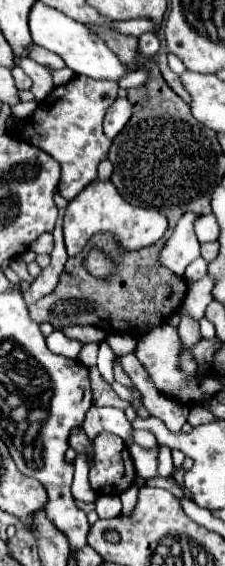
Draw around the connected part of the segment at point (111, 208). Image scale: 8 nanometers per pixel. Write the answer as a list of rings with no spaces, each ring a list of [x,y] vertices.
[[[94,181],[78,197],[74,197],[74,201],[68,203],[64,215],[64,241],[68,257],[76,257],[78,253],[82,253],[86,243],[96,233],[110,233],[124,251],[136,251],[156,243],[164,235],[166,227],[168,221],[162,213],[144,207],[130,207],[110,181],[108,183]]]

